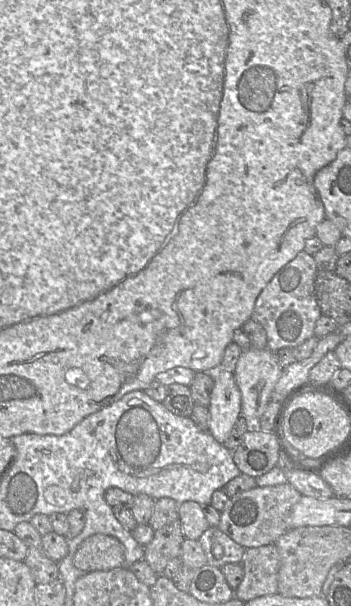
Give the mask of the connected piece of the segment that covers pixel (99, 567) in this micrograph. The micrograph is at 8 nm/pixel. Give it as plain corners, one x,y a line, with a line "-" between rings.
94,534
79,544
73,564
77,569
90,573
123,568
124,560
125,547
117,538

